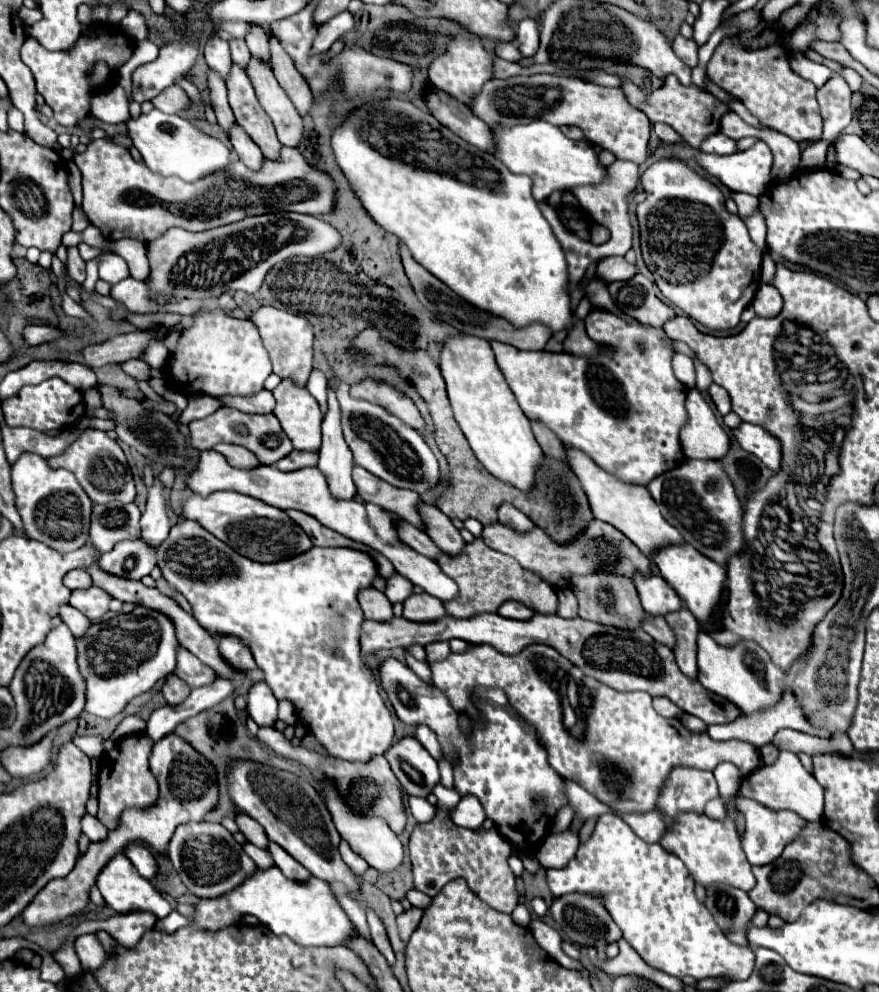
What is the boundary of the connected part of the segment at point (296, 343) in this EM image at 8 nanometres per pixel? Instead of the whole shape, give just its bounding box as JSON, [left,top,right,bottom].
[231,307,313,387]

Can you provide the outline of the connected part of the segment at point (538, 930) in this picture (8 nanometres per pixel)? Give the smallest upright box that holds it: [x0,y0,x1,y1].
[529,919,583,971]

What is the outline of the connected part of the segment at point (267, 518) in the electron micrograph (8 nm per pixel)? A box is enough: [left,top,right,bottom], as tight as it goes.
[181,491,313,563]

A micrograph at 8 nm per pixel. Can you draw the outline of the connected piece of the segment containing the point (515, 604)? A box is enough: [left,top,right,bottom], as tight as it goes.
[499,601,535,619]

